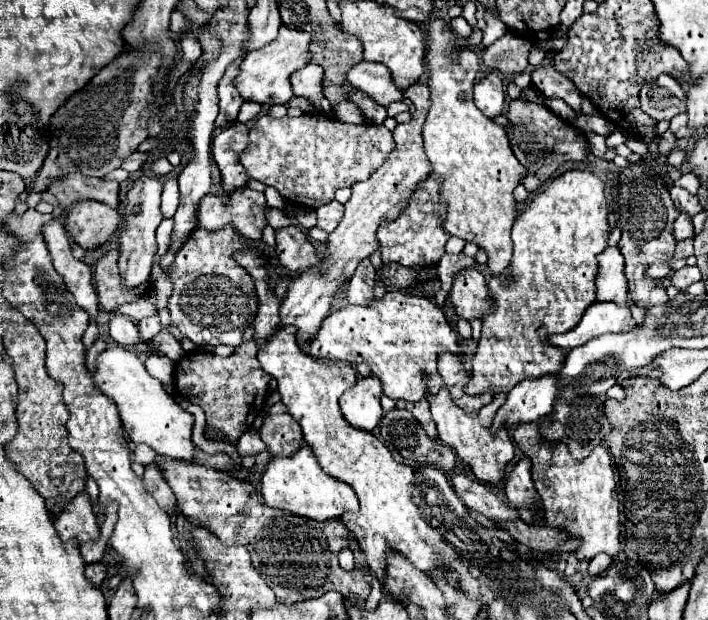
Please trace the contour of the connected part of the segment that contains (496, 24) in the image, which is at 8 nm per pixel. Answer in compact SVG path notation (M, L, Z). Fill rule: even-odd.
M485 9L485 29L483 29L483 45L491 45L499 37L505 35L505 25L499 17L495 17L489 9Z

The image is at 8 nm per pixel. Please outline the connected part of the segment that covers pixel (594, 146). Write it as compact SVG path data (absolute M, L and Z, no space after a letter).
M591 133L591 135L587 135L587 141L589 141L589 149L591 149L591 153L593 153L595 157L601 157L601 155L607 151L607 147L605 147L605 137Z

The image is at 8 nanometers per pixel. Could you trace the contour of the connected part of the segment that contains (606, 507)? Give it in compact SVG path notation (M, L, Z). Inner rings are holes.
M523 423L521 427L517 425L511 431L511 435L513 435L513 441L519 445L519 449L523 451L523 455L527 455L533 463L531 475L533 475L535 489L537 489L537 493L541 497L541 503L543 503L547 525L567 533L569 537L581 539L581 545L575 549L577 561L591 561L599 553L607 553L609 557L617 557L619 551L621 551L619 499L617 499L617 483L615 483L615 475L613 475L613 467L611 467L611 455L607 451L607 447L599 445L597 449L591 451L591 455L583 463L577 463L569 455L567 447L563 447L563 443L559 443L559 445L543 443L543 439L539 437L539 423Z

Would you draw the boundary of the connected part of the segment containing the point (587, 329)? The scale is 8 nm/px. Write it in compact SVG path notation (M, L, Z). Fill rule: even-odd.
M593 303L585 311L581 323L575 329L561 333L561 335L551 335L549 341L551 341L551 345L561 347L561 349L573 349L599 335L623 333L635 325L637 323L627 305L621 307L615 303Z

